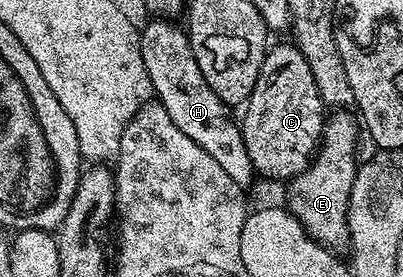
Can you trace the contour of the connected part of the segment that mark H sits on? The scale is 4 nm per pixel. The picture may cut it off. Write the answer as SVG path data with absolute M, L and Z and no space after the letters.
M155 17L150 21L152 23L147 28L142 28L141 31L140 51L145 72L148 73L152 85L154 98L165 109L165 113L169 113L169 117L173 117L173 125L177 125L177 129L181 129L181 133L185 133L185 137L197 141L197 145L201 145L201 149L205 149L209 153L209 157L213 157L213 161L217 161L217 165L221 165L221 169L225 169L225 174L233 177L233 181L237 181L239 187L250 188L250 183L257 179L257 172L249 161L249 153L245 149L243 128L237 122L236 116L235 119L231 116L232 108L223 103L221 97L217 97L217 93L213 93L213 89L209 89L209 81L205 81L205 76L201 73L201 69L197 65L197 57L193 57L191 41L186 30L180 24L179 27L175 24L178 22L168 21L163 17Z

